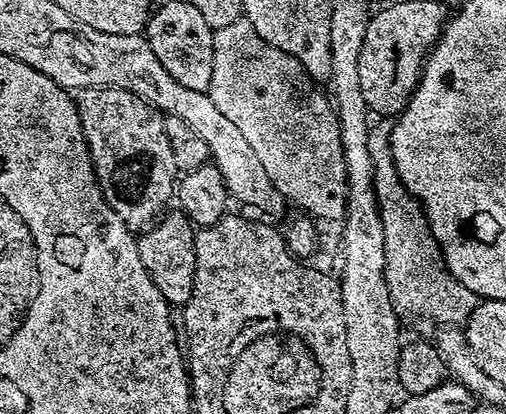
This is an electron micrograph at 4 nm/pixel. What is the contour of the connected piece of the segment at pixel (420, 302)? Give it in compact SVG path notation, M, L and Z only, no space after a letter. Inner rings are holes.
M380 119L368 130L370 159L374 165L374 191L378 195L382 230L385 235L385 279L389 285L390 299L396 312L417 313L438 323L464 323L474 311L478 299L466 287L459 285L444 268L440 248L428 230L428 220L420 200L398 179L392 162L393 122Z

